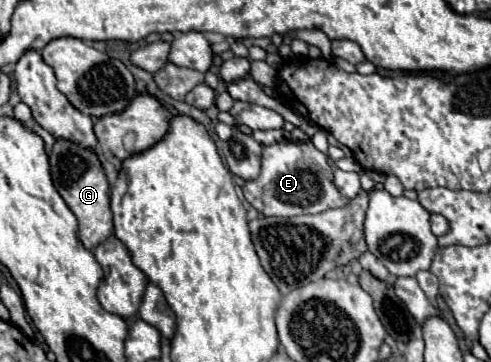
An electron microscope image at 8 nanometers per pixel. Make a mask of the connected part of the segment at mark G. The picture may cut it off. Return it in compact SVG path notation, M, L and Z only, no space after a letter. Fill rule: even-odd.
M57 140L49 156L49 162L51 162L51 176L57 192L61 194L61 198L67 202L67 206L79 220L79 240L87 250L97 248L113 234L113 220L109 208L109 184L99 156L91 154L89 150L73 142Z

